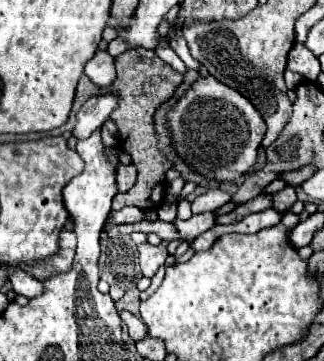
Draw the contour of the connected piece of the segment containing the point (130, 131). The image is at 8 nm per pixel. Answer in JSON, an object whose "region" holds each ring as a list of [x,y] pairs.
{"region":[[[141,47],[124,51],[122,55],[114,57],[114,63],[116,63],[116,69],[118,69],[118,77],[116,77],[116,81],[110,87],[100,89],[100,87],[92,85],[92,81],[86,75],[82,75],[80,81],[78,81],[78,87],[76,87],[76,99],[74,99],[74,105],[72,105],[72,111],[70,111],[68,121],[62,127],[54,129],[54,131],[28,133],[26,139],[42,139],[42,137],[50,137],[50,135],[62,135],[64,131],[72,131],[72,127],[74,127],[74,115],[82,107],[82,103],[86,99],[90,99],[94,95],[116,93],[118,95],[118,107],[110,115],[110,121],[116,123],[120,147],[122,147],[122,151],[126,151],[132,157],[132,163],[138,169],[138,177],[136,177],[136,183],[134,183],[134,187],[130,191],[126,191],[124,195],[116,195],[114,197],[112,209],[122,209],[126,205],[134,205],[134,207],[140,207],[140,209],[158,209],[162,205],[164,187],[166,187],[164,171],[168,171],[172,167],[172,163],[166,161],[160,155],[158,147],[156,147],[156,135],[154,135],[152,115],[154,115],[154,111],[156,111],[156,107],[160,103],[164,103],[168,97],[172,97],[174,89],[182,83],[182,73],[174,71],[154,51],[148,51],[148,49],[142,49]]]}

